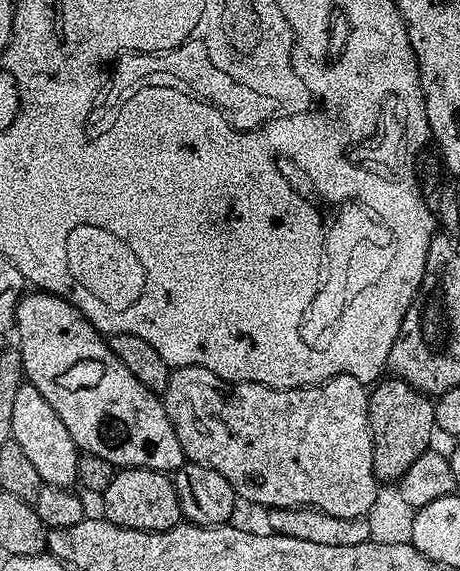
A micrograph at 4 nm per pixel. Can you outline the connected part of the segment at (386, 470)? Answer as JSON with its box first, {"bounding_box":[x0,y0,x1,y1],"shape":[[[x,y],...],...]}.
{"bounding_box":[368,377,436,481],"shape":[[[386,377],[373,384],[368,413],[374,442],[372,449],[374,475],[379,481],[397,481],[401,475],[408,473],[408,465],[412,465],[412,461],[416,461],[420,453],[431,450],[430,438],[436,435],[431,396],[417,391],[402,379]]]}

